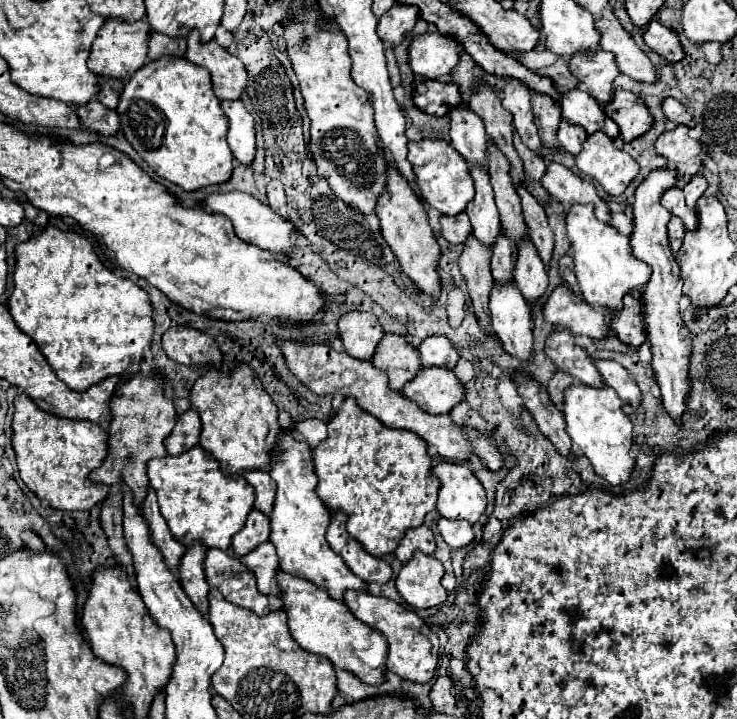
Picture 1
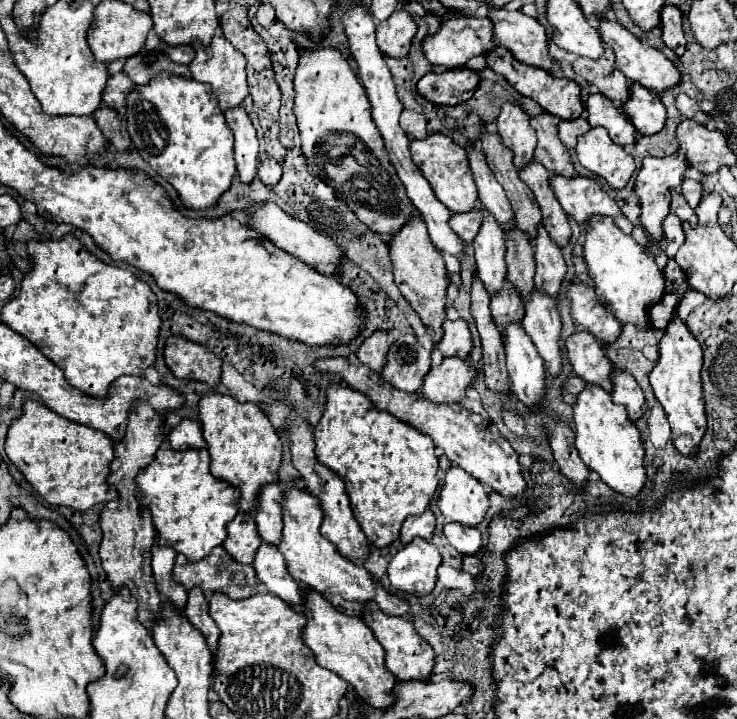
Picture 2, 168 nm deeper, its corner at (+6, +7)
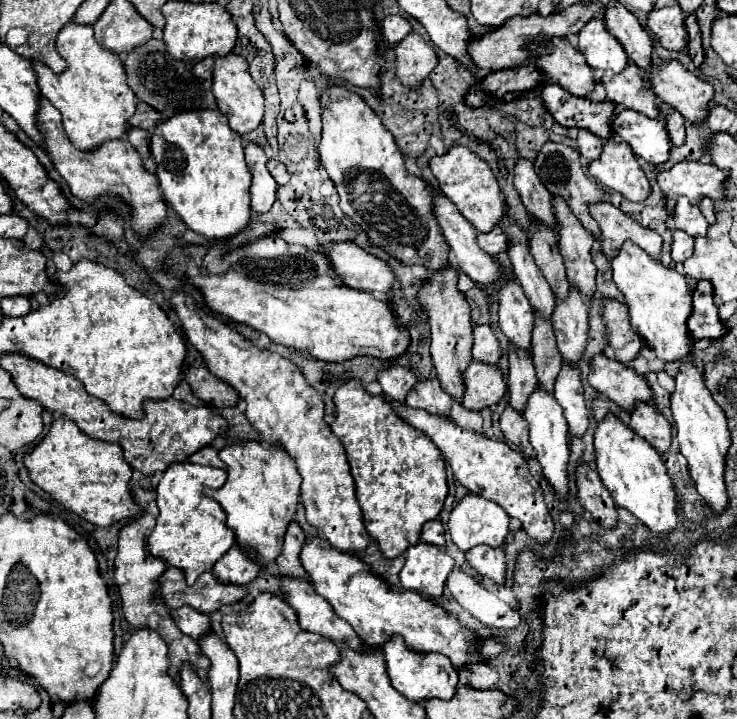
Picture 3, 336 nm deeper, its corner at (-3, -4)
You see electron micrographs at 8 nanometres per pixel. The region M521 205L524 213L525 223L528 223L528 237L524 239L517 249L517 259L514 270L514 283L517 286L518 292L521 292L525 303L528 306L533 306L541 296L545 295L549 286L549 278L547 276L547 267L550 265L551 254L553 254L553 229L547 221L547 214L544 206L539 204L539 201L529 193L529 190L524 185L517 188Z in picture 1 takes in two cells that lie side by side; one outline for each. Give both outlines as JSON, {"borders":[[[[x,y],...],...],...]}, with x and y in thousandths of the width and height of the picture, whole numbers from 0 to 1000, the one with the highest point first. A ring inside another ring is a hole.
{"borders":[[[[711,257],[701,261],[711,296],[712,310],[716,310],[716,332],[720,332],[735,366],[744,371],[750,353],[750,318],[742,307],[738,287],[718,268]]],[[[711,332],[701,346],[697,376],[697,394],[707,406],[712,421],[723,426],[734,412],[739,410],[745,398],[742,371],[735,366],[720,332]]]]}

